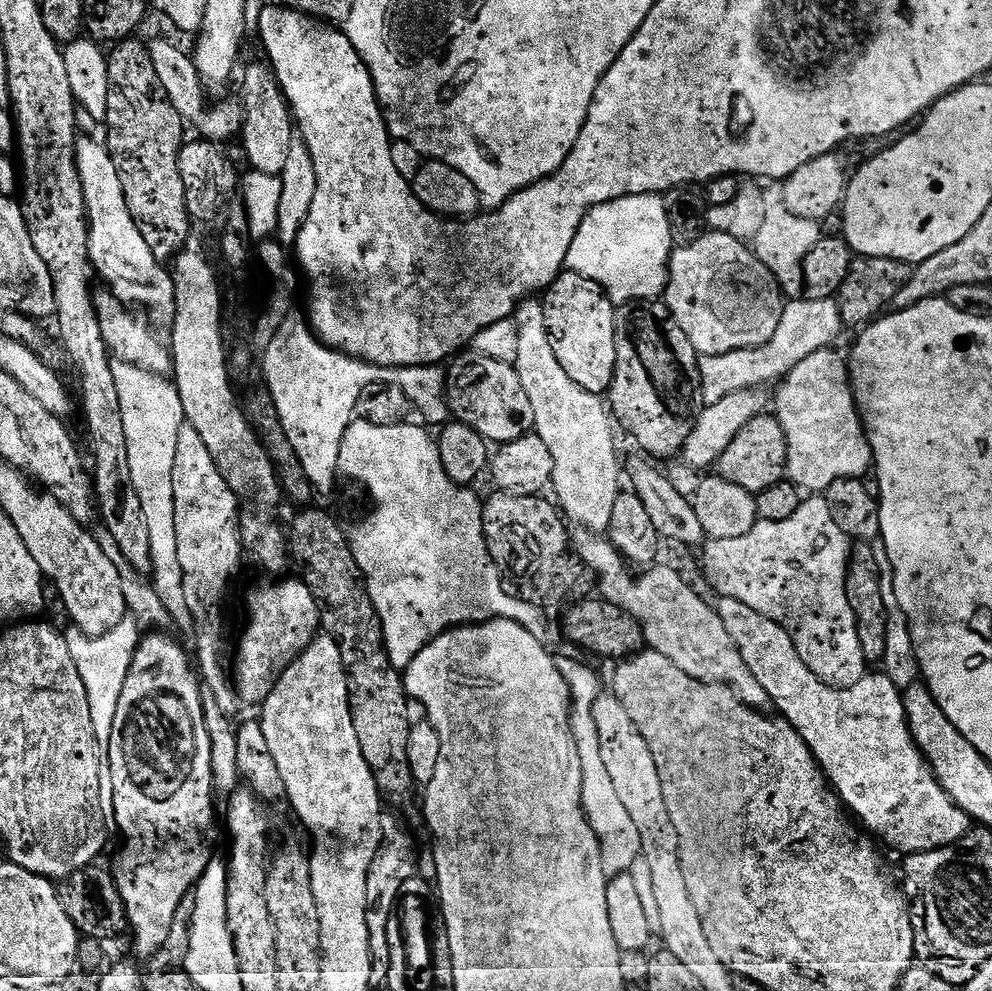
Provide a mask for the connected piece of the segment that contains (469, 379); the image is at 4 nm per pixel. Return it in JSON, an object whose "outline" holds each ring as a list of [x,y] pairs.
{"outline":[[[468,350],[447,365],[446,379],[451,415],[459,423],[470,426],[489,445],[509,444],[533,431],[534,409],[530,407],[530,398],[522,387],[522,378],[518,378],[515,364],[498,362],[498,358],[486,358]]]}

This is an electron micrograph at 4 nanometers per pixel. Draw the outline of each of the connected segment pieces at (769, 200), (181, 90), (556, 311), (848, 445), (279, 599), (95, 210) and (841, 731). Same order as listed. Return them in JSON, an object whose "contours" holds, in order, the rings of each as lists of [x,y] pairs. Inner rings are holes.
{"contours":[[[[772,186],[765,191],[766,218],[762,222],[762,230],[758,230],[754,241],[756,257],[774,274],[780,291],[785,297],[796,298],[804,290],[804,263],[810,250],[818,246],[822,239],[820,225],[810,218],[798,218],[798,214],[792,214],[784,204],[784,193],[779,187]]],[[[156,40],[147,45],[148,53],[154,61],[158,78],[162,86],[166,86],[166,94],[170,98],[174,110],[182,114],[185,125],[197,128],[199,135],[205,140],[225,142],[231,136],[239,137],[244,131],[244,106],[239,99],[224,100],[221,104],[207,104],[204,101],[206,85],[200,79],[200,71],[196,69],[195,59],[188,56],[172,40]]],[[[563,271],[559,278],[543,293],[544,321],[550,334],[550,346],[554,346],[554,355],[558,363],[582,390],[590,390],[590,394],[604,396],[614,378],[618,350],[616,349],[616,309],[617,305],[596,280],[586,278],[577,272]]],[[[835,347],[823,348],[810,358],[802,358],[798,366],[794,366],[782,380],[779,381],[776,396],[774,392],[774,415],[786,434],[788,447],[787,479],[797,488],[808,494],[824,494],[834,482],[842,478],[851,480],[862,477],[868,468],[873,467],[874,457],[864,431],[864,421],[860,418],[860,409],[856,406],[856,396],[852,393],[852,377],[850,364],[836,353]]],[[[280,578],[280,579],[277,579],[275,582],[268,582],[272,584],[264,584],[261,586],[261,588],[254,589],[253,592],[250,593],[248,596],[248,625],[245,626],[244,633],[242,633],[240,636],[240,649],[238,649],[236,652],[236,680],[234,679],[234,687],[236,691],[239,693],[240,697],[242,698],[243,703],[248,706],[250,706],[250,704],[256,704],[255,706],[263,705],[264,699],[268,697],[268,695],[270,694],[270,690],[274,690],[274,686],[278,682],[278,678],[282,678],[282,674],[284,673],[284,671],[286,671],[287,668],[290,667],[291,664],[293,664],[293,662],[296,661],[304,653],[304,651],[306,650],[306,646],[310,646],[310,642],[321,631],[320,616],[318,612],[318,606],[315,605],[314,595],[311,594],[310,590],[307,588],[303,579],[300,579],[300,578],[296,578],[296,580],[288,580],[288,579],[289,578]]],[[[81,139],[76,146],[76,165],[86,198],[88,252],[95,275],[104,276],[112,287],[111,295],[122,304],[146,310],[149,321],[157,329],[171,329],[176,313],[171,271],[156,257],[154,250],[150,250],[140,225],[132,217],[126,194],[122,192],[122,181],[118,178],[118,166],[114,166],[107,147],[101,141],[99,144],[96,140]]],[[[720,596],[717,601],[714,604],[716,612],[726,625],[730,638],[734,638],[734,646],[738,646],[742,662],[750,674],[758,678],[774,708],[776,704],[775,711],[790,721],[806,746],[810,746],[840,803],[857,821],[860,819],[874,835],[881,836],[890,847],[897,848],[903,854],[945,848],[957,844],[968,833],[970,817],[936,779],[928,759],[920,753],[906,718],[903,691],[891,678],[883,674],[866,674],[854,686],[835,688],[822,682],[822,678],[818,678],[818,674],[802,662],[802,654],[798,654],[783,624],[758,614],[758,610],[750,610],[746,602],[738,602],[729,596]]]]}

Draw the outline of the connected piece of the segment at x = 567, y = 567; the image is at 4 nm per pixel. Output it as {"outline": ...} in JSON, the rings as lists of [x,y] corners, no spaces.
{"outline":[[[499,490],[493,493],[493,496],[489,500],[485,499],[482,504],[484,537],[488,543],[488,553],[492,555],[492,561],[504,577],[508,591],[513,596],[522,598],[522,602],[530,602],[545,610],[551,609],[551,604],[563,605],[565,602],[589,599],[594,592],[593,585],[592,588],[588,585],[590,573],[573,549],[570,528],[559,507],[551,499],[544,500],[543,495],[519,496]]]}

